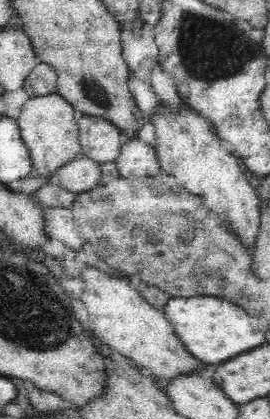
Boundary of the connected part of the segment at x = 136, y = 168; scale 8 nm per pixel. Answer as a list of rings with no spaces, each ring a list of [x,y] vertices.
[[[137,136],[124,140],[115,161],[121,179],[155,177],[161,170],[155,149]]]

